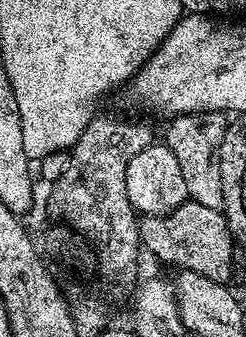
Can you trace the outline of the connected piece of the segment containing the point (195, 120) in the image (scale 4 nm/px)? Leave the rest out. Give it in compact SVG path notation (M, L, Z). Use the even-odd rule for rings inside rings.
M205 109L201 113L177 115L170 120L167 127L165 146L177 157L181 165L181 174L185 177L185 189L190 202L222 208L221 169L219 168L219 150L225 137L228 116L219 109Z

